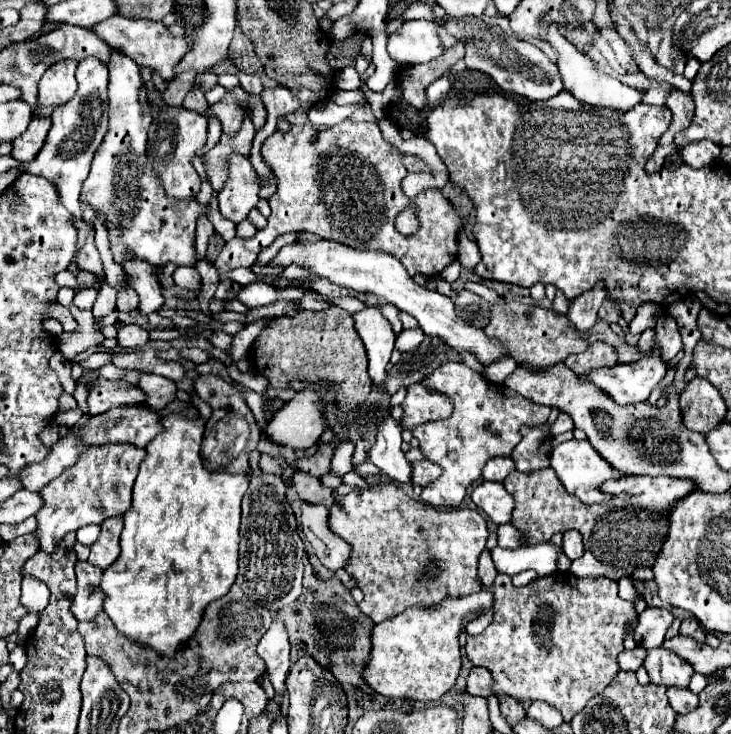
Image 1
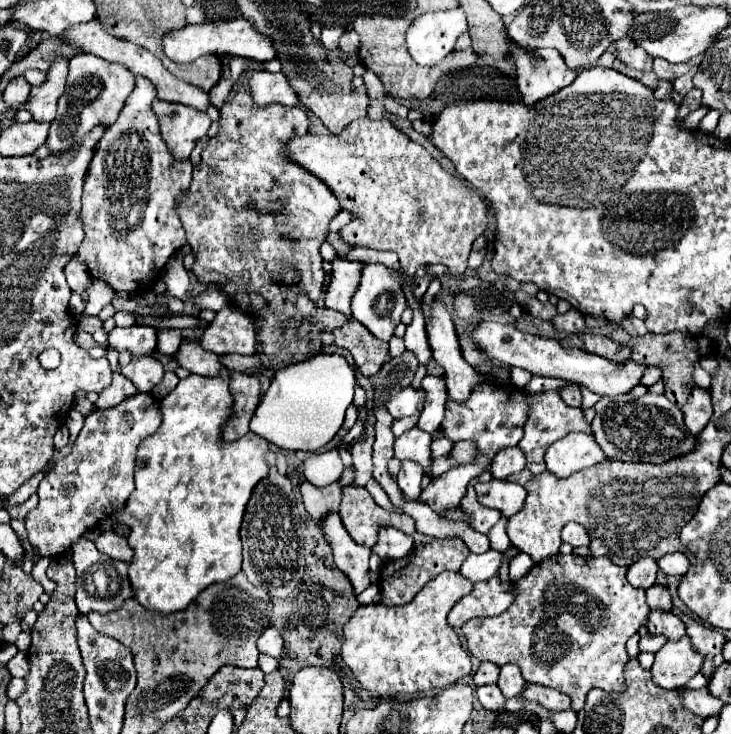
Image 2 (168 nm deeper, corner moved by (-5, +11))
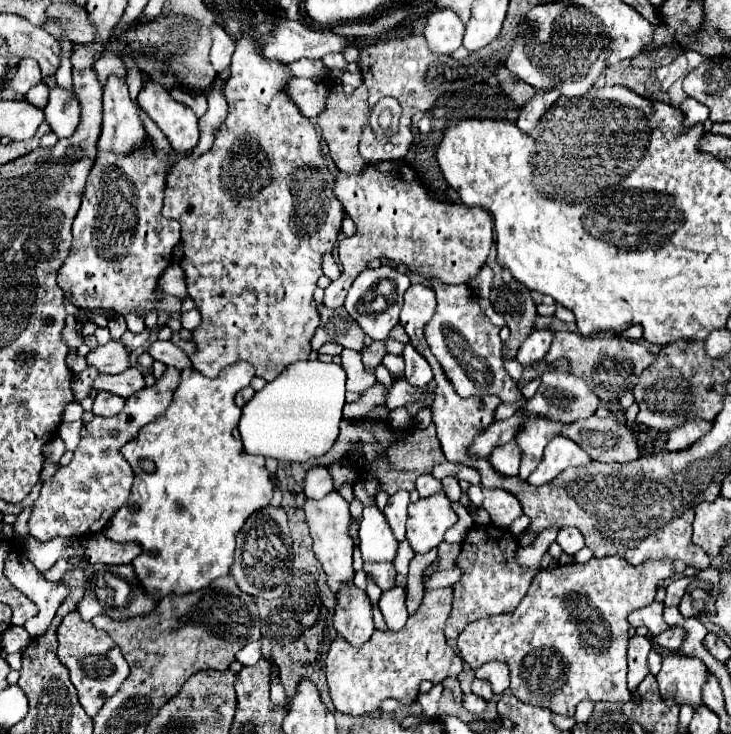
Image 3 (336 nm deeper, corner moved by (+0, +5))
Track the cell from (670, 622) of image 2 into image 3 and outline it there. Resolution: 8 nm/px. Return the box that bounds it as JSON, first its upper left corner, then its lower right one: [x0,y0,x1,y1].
[627,602,667,636]

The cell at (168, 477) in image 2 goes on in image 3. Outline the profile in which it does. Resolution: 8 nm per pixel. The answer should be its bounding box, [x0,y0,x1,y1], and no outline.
[103,362,275,600]

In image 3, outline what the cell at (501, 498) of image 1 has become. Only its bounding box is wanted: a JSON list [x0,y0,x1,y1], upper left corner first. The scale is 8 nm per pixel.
[467,484,523,528]

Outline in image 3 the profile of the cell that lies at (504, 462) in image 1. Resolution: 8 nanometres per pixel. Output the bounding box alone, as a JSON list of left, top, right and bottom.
[489,442,521,476]

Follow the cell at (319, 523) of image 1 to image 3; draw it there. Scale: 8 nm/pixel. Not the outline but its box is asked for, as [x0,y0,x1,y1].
[333,584,375,646]

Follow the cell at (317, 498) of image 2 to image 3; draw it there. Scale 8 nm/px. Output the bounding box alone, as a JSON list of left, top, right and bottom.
[305,492,355,596]

